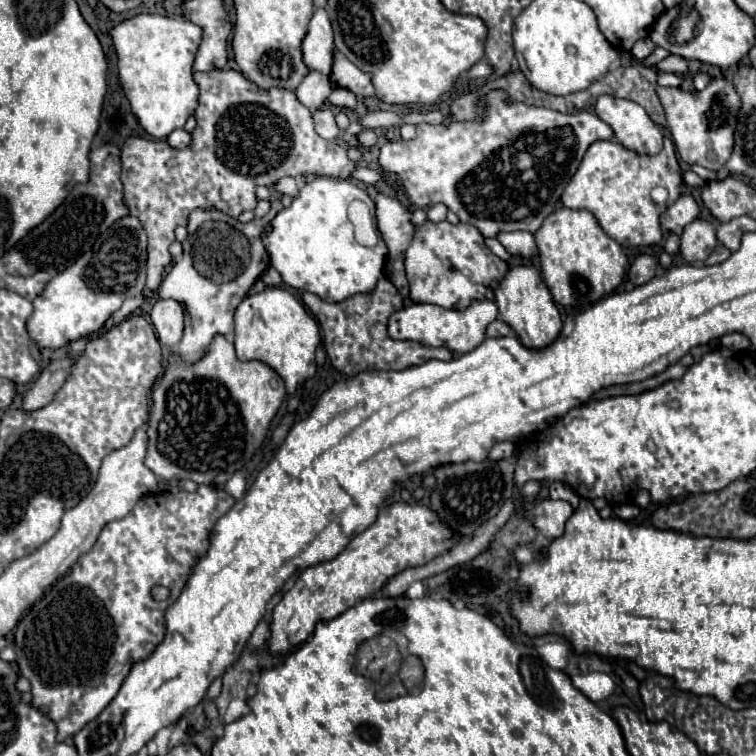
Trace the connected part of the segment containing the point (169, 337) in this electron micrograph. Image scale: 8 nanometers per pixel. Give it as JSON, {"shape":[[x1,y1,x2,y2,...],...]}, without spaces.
{"shape":[[157,299,149,315,161,345,175,347,183,335,183,307,173,299]]}

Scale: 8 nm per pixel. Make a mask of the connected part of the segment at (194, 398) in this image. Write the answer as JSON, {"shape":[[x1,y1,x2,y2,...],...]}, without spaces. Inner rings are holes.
{"shape":[[215,335,207,353,195,361,183,361,173,355,165,363,165,371,153,387,153,403,147,419,147,455,145,465,161,479,191,479,195,483,213,483,221,473,235,473,247,465,267,439,271,421,285,401,285,385,281,377,263,361,239,361,235,347,225,335]]}

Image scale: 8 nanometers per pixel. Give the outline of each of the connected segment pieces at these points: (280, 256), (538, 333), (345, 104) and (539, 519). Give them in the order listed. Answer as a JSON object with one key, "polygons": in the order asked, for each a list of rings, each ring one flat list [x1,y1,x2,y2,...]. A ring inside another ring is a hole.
{"polygons":[[[313,177,307,181,299,195,291,201,289,207,281,209,271,221,271,229,263,231,263,245,269,253,271,267,281,273,285,285,293,289,305,289,319,295,323,301,343,301,355,293,373,291,377,279,383,275,383,265,387,257,387,247,379,241,375,247,363,247,353,237,353,225,347,217,347,207,353,199,373,203,361,185,351,179,333,179,333,177]],[[527,265,511,267,503,277,501,285,495,289,495,303,501,315,499,319,511,325,511,329,517,333,517,339,529,349,545,349,561,333,563,323,559,309,555,307,555,301,535,267]],[[333,89,329,95,329,103,341,109,353,109,357,105,357,97,347,89]],[[545,499,537,505,529,507,527,517,535,523,535,527,551,541,563,533,563,525,573,515,573,507,567,501]]]}

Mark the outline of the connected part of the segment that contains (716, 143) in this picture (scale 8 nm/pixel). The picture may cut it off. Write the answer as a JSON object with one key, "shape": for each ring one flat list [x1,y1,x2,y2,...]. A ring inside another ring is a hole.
{"shape":[[713,77,711,83,703,91,685,91,685,89,673,89,673,87,657,87,657,95,661,99,661,105,665,109,665,119,667,119,667,129,671,131,671,139,677,147,677,153,685,163,697,163,701,167,707,167,711,171,719,171,731,157,731,149,735,147,735,121,739,115,739,105,741,97,733,85,731,79,727,77]]}

